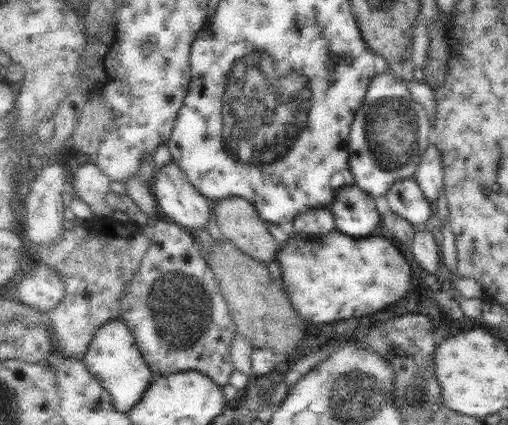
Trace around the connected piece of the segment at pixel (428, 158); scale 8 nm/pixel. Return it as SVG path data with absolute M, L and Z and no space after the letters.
M434 143L429 145L427 155L424 156L420 164L416 179L422 185L428 200L434 202L434 199L442 193L442 187L446 181L445 166Z

